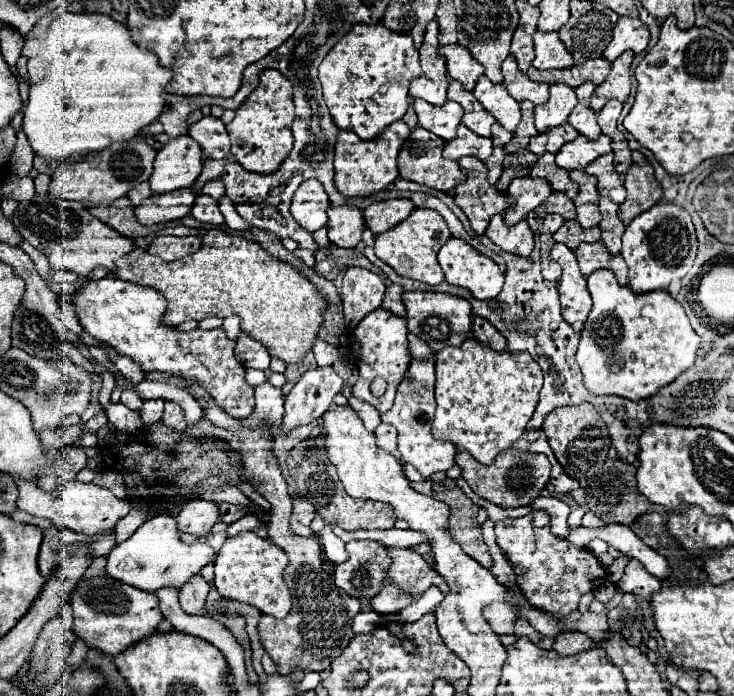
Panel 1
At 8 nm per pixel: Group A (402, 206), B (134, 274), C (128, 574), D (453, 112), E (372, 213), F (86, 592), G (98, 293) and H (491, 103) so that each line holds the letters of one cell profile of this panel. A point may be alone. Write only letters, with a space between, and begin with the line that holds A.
A E
B
C
D
F
G
H

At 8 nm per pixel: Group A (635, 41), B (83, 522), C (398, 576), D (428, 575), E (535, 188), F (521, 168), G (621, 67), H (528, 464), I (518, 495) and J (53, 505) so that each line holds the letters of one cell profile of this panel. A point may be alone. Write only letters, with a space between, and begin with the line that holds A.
A
B J
C D
E
F
G
H I

